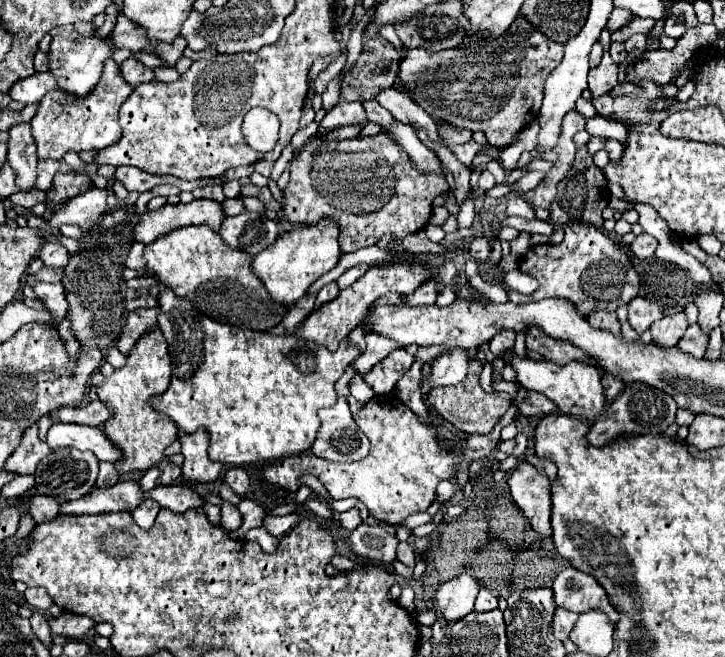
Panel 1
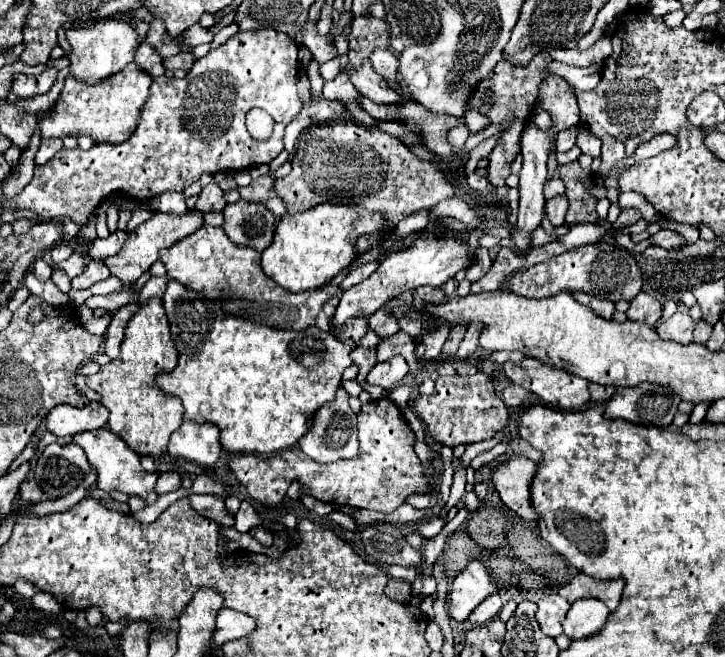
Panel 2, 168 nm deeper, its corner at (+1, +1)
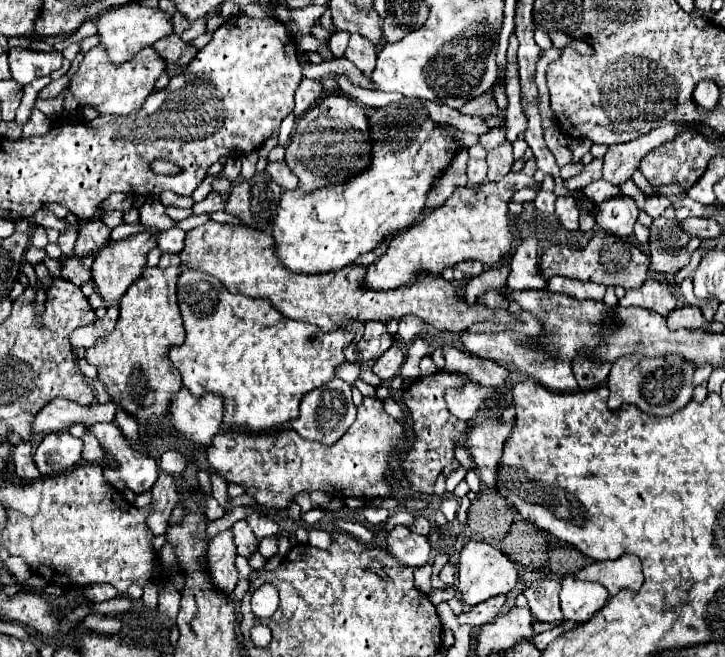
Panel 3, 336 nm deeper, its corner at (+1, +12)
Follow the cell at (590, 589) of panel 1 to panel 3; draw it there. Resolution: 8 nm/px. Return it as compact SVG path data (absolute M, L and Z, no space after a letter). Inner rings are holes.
M622 554L618 560L592 562L576 574L578 580L594 580L600 582L612 596L620 588L640 590L644 576L640 572L640 560L632 554Z

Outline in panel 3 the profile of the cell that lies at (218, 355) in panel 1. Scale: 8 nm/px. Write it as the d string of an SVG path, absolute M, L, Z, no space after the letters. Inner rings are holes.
M184 270L178 276L178 306L184 318L186 340L178 348L170 348L168 358L180 370L182 384L194 394L216 394L224 400L224 424L248 432L264 432L280 428L298 418L304 394L324 386L336 376L336 368L346 360L344 348L352 342L350 330L324 332L314 324L296 322L272 308L264 298L248 298L244 294L230 294L224 284L200 270Z

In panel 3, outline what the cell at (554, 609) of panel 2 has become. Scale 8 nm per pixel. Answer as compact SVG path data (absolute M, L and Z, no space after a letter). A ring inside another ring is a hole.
M544 578L538 580L536 584L532 584L530 588L524 590L524 596L528 598L528 608L546 622L558 622L562 620L562 612L560 612L560 580L552 580L552 578Z

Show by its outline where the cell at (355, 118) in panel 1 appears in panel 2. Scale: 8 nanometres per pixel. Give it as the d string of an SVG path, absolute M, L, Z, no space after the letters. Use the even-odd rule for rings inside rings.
M310 97L310 101L302 105L300 115L286 127L286 135L284 135L286 151L293 152L300 131L304 131L306 127L316 125L316 123L326 123L326 121L332 121L332 119L340 119L344 115L346 115L346 109L344 109L342 103L328 101L324 97L318 97L318 99Z

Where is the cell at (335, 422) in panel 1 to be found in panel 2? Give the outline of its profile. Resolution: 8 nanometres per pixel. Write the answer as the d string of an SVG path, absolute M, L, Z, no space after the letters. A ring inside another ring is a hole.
M340 387L336 399L326 403L320 411L316 411L316 419L312 419L312 431L300 439L300 449L318 463L334 463L340 459L354 459L358 455L358 439L356 439L356 413L348 405L348 393Z

